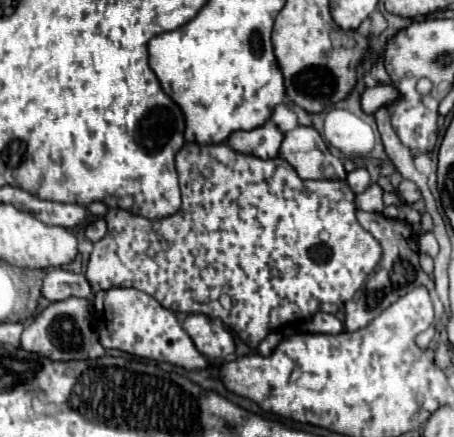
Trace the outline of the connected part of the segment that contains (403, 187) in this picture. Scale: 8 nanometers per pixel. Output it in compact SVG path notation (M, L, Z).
M402 180L400 182L400 186L398 186L398 196L408 204L408 206L412 206L414 202L418 202L422 196L420 196L420 190L416 188L416 184L414 182L410 182L410 180Z

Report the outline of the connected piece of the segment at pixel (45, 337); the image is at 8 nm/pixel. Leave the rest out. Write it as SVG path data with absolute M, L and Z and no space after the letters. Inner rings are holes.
M66 298L60 302L52 302L52 306L44 308L36 320L24 328L22 332L22 348L28 352L36 352L40 356L52 358L52 360L70 360L70 358L98 358L106 350L102 348L98 334L92 328L90 318L90 300L84 298Z

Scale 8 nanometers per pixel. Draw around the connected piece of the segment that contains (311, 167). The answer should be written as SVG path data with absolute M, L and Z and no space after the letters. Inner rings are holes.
M298 126L286 132L280 158L284 158L302 180L346 180L342 160L328 150L314 128Z

